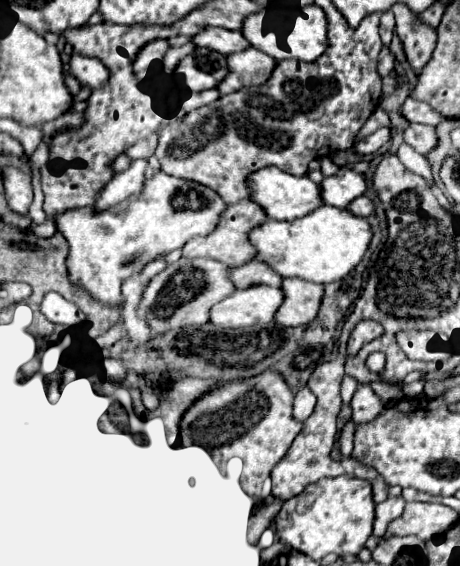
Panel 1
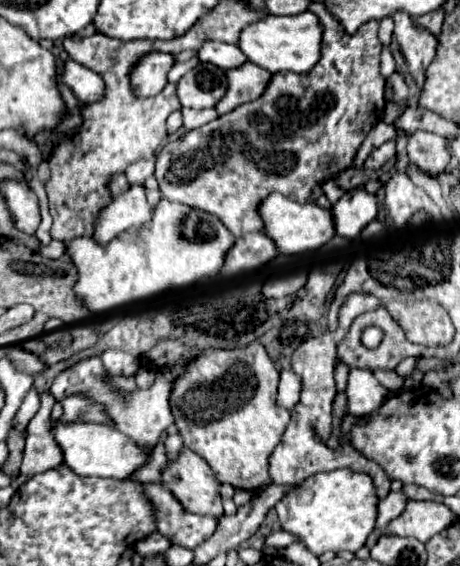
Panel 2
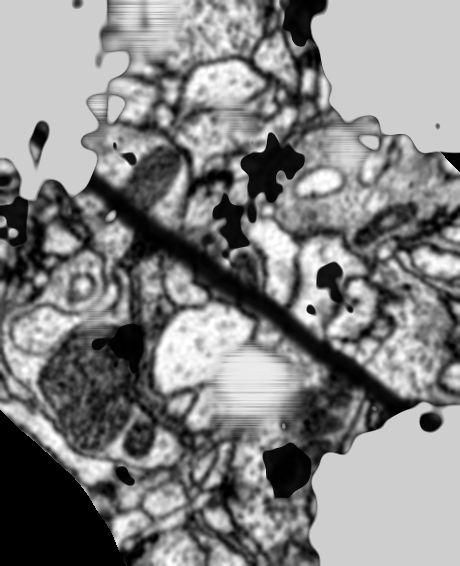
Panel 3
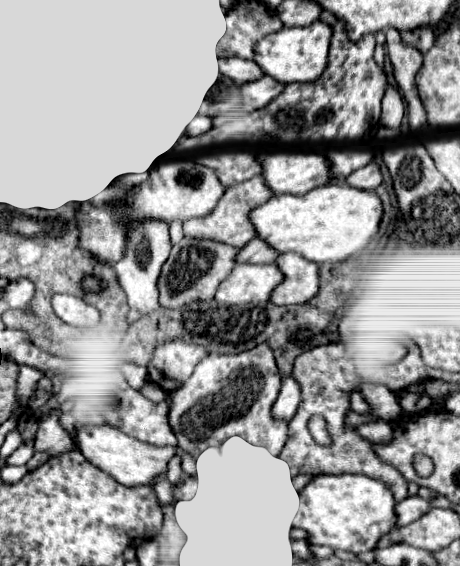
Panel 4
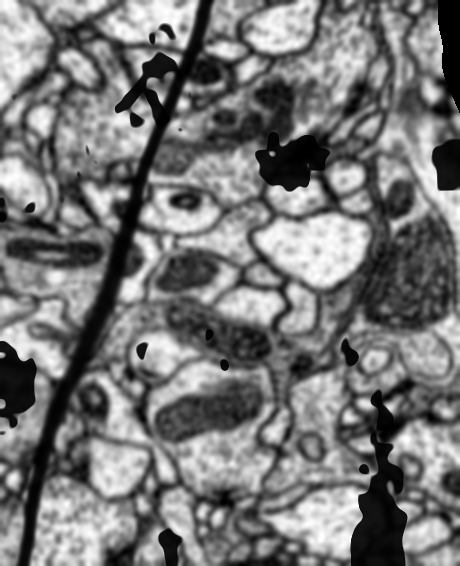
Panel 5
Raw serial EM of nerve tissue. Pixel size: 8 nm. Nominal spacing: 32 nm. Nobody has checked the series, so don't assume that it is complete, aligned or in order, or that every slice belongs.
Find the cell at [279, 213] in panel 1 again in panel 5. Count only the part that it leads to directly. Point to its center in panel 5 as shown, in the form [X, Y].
[290, 196]

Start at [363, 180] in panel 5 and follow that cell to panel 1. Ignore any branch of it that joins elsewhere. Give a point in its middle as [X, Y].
[339, 191]

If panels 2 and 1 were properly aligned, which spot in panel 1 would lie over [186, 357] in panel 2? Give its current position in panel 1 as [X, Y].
[192, 384]

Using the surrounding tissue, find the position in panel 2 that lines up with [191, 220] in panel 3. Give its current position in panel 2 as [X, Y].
[182, 342]

